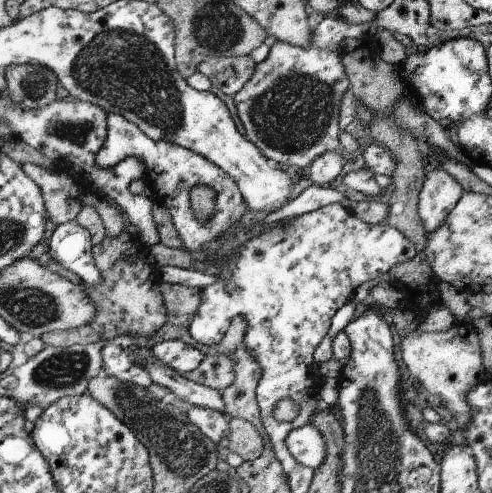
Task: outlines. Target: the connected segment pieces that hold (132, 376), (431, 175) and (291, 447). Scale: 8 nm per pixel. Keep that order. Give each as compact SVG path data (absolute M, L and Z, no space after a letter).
M108 342L100 350L100 356L102 356L102 371L100 374L104 377L114 376L120 382L126 382L126 384L138 388L148 388L152 384L148 372L134 364L130 358L129 350Z
M433 164L424 176L418 203L418 214L427 234L444 224L462 194L464 192L458 180L444 168L436 168Z
M304 425L286 434L285 447L301 465L313 469L322 466L326 458L326 442L314 426Z

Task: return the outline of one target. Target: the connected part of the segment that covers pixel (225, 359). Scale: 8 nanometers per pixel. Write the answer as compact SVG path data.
M218 354L215 357L204 357L198 368L192 372L182 372L180 375L200 386L210 387L222 393L234 379L234 364L234 355Z

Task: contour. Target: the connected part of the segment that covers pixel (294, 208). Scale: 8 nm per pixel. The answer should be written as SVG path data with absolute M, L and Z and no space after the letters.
M312 184L296 198L289 200L280 210L267 215L263 223L275 222L286 217L300 216L336 202L350 209L351 201L346 198L344 192L340 192L340 190L333 187Z

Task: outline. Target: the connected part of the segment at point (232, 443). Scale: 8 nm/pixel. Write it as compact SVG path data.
M230 418L230 432L226 434L230 453L238 454L242 460L251 462L256 460L264 448L264 439L251 422L244 419Z

